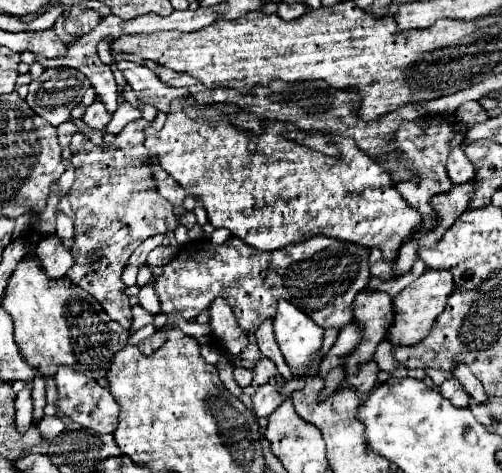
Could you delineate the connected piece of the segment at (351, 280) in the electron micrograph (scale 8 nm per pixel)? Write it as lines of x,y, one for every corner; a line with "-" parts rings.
231,236
219,246
211,242
201,244
201,240
187,242
165,266
165,272
155,278
155,292
167,318
173,314
195,320
217,296
221,296
231,304
239,326
245,332
255,332
267,318
273,318
277,300
285,298
291,304
297,304
297,308
301,308
321,328
343,328
353,322
353,300
357,292
365,288
369,276
369,248
361,248
351,242
313,236
301,244
289,244
281,248
281,252
257,252
257,248
249,248
249,244

